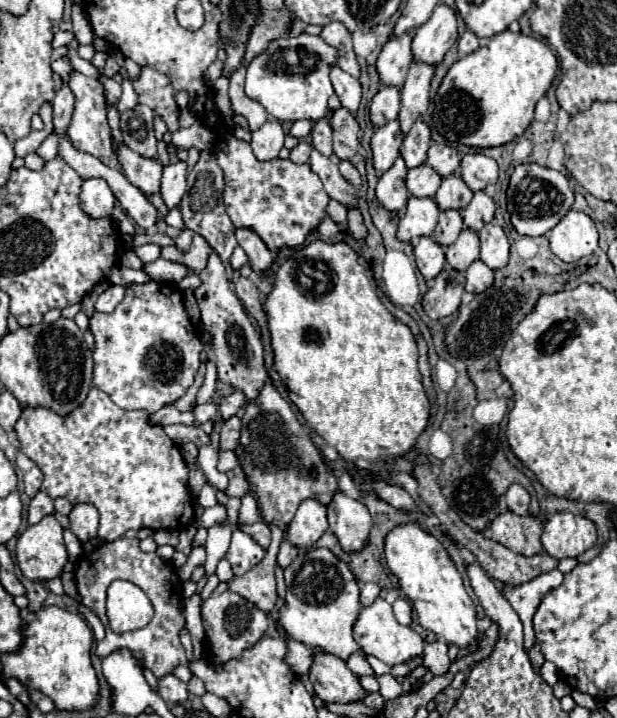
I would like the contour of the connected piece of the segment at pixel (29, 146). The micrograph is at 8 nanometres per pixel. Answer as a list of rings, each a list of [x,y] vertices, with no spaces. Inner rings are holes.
[[[49,122],[49,126],[45,126],[43,130],[33,130],[27,138],[19,140],[19,142],[15,144],[15,154],[21,156],[21,158],[25,158],[27,154],[35,152],[35,150],[41,146],[41,142],[43,142],[49,134],[51,134],[51,122]]]

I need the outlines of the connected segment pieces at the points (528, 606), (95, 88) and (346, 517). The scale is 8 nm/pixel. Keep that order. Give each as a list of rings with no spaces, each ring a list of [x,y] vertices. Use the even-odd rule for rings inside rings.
[[[559,570],[545,572],[531,582],[517,584],[517,586],[503,586],[503,596],[513,604],[513,610],[519,614],[525,632],[525,648],[529,650],[535,644],[535,630],[533,630],[533,614],[537,612],[543,596],[557,588],[563,582],[563,574]]]
[[[71,70],[69,72],[69,88],[75,96],[73,118],[67,128],[71,144],[81,152],[87,152],[87,154],[99,158],[103,164],[109,164],[111,156],[113,156],[113,146],[111,146],[111,128],[107,124],[107,110],[105,110],[105,96],[103,96],[101,82],[95,78],[83,76],[77,70]]]
[[[337,492],[327,506],[327,516],[329,528],[345,552],[359,552],[365,548],[373,520],[359,500],[351,500],[343,492]]]

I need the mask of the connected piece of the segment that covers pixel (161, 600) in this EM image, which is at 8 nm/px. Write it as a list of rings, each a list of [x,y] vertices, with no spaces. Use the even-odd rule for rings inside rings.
[[[119,538],[107,544],[97,546],[93,552],[85,552],[79,558],[79,564],[75,568],[75,582],[77,582],[77,592],[83,596],[83,606],[87,606],[89,610],[93,610],[99,620],[105,626],[105,638],[101,642],[97,642],[95,654],[99,658],[109,656],[115,650],[131,650],[131,654],[137,658],[137,662],[151,670],[155,674],[155,678],[163,678],[167,674],[171,674],[177,666],[189,666],[189,660],[185,656],[185,650],[179,642],[179,632],[185,628],[185,618],[181,612],[181,604],[183,604],[183,588],[181,588],[181,580],[175,572],[175,568],[161,560],[157,554],[147,554],[139,548],[139,538]],[[115,578],[125,578],[131,580],[133,584],[141,586],[141,590],[145,590],[145,594],[149,594],[151,604],[155,608],[155,616],[153,620],[135,632],[129,634],[113,634],[113,630],[109,630],[107,624],[107,614],[105,614],[105,592],[107,592],[107,584],[113,582]]]

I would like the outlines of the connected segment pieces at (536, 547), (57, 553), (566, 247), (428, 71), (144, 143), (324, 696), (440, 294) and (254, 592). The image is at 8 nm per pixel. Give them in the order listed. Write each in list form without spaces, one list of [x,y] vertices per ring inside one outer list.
[[[507,512],[497,516],[485,530],[485,534],[521,556],[535,556],[543,550],[541,530],[543,524],[537,518]]]
[[[53,514],[45,516],[39,524],[29,526],[17,540],[17,564],[29,580],[57,578],[67,562],[63,542],[63,528]]]
[[[569,210],[549,232],[549,246],[551,252],[563,262],[575,262],[595,252],[597,238],[599,234],[595,222],[583,212]]]
[[[421,62],[411,64],[409,76],[401,88],[399,124],[401,124],[403,134],[407,134],[413,122],[427,110],[431,78],[433,78],[433,66],[425,66]]]
[[[137,104],[131,110],[121,112],[121,136],[125,146],[145,154],[147,158],[157,158],[157,140],[153,132],[153,110]]]
[[[311,652],[313,664],[309,668],[309,680],[315,688],[315,694],[323,702],[357,702],[367,696],[361,688],[357,676],[333,654]]]
[[[449,264],[441,270],[441,274],[433,280],[433,286],[423,296],[423,310],[431,320],[445,318],[453,312],[457,312],[463,296],[465,276],[457,270],[453,270]]]
[[[271,526],[271,544],[265,552],[265,558],[253,566],[243,576],[233,576],[227,586],[231,592],[241,594],[249,602],[253,602],[263,612],[271,612],[277,602],[277,590],[275,590],[275,562],[279,544],[283,540],[283,532]]]

